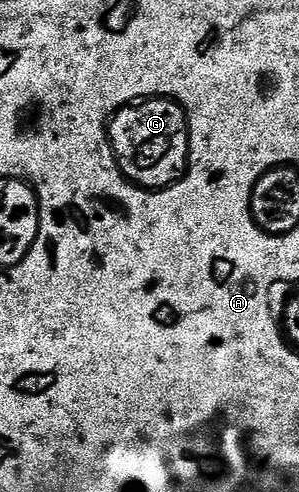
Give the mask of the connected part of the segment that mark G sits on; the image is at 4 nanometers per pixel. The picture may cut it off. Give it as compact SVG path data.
M139 95L113 112L107 122L107 132L111 151L119 159L116 169L126 181L140 185L149 197L173 193L175 183L193 173L193 117L189 117L189 105L181 97Z

